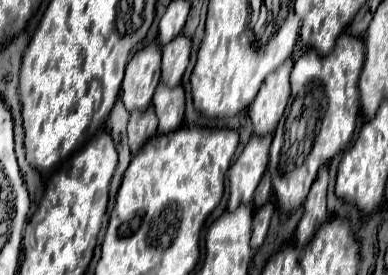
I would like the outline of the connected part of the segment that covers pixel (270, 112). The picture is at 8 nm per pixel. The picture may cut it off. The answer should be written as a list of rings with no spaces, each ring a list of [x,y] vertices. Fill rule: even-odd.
[[[296,55],[286,59],[276,71],[272,71],[262,83],[256,99],[248,107],[248,115],[254,123],[256,135],[266,135],[276,129],[286,103],[290,99],[290,71]]]

